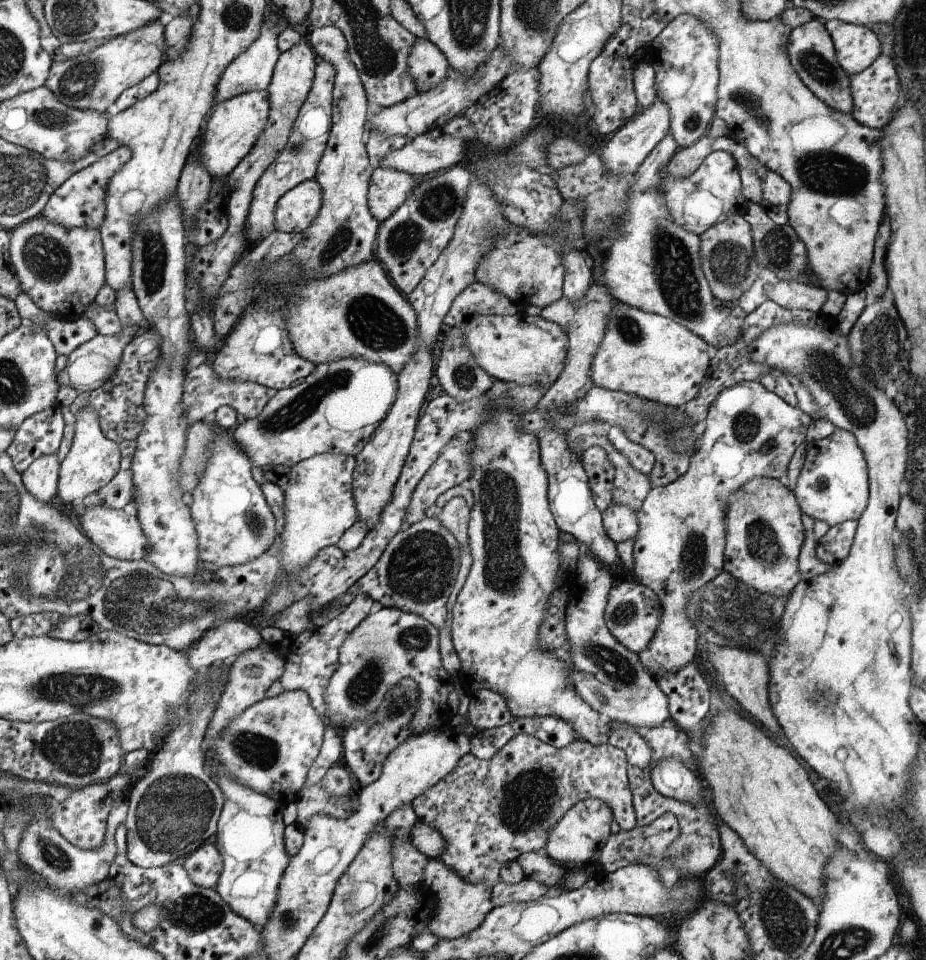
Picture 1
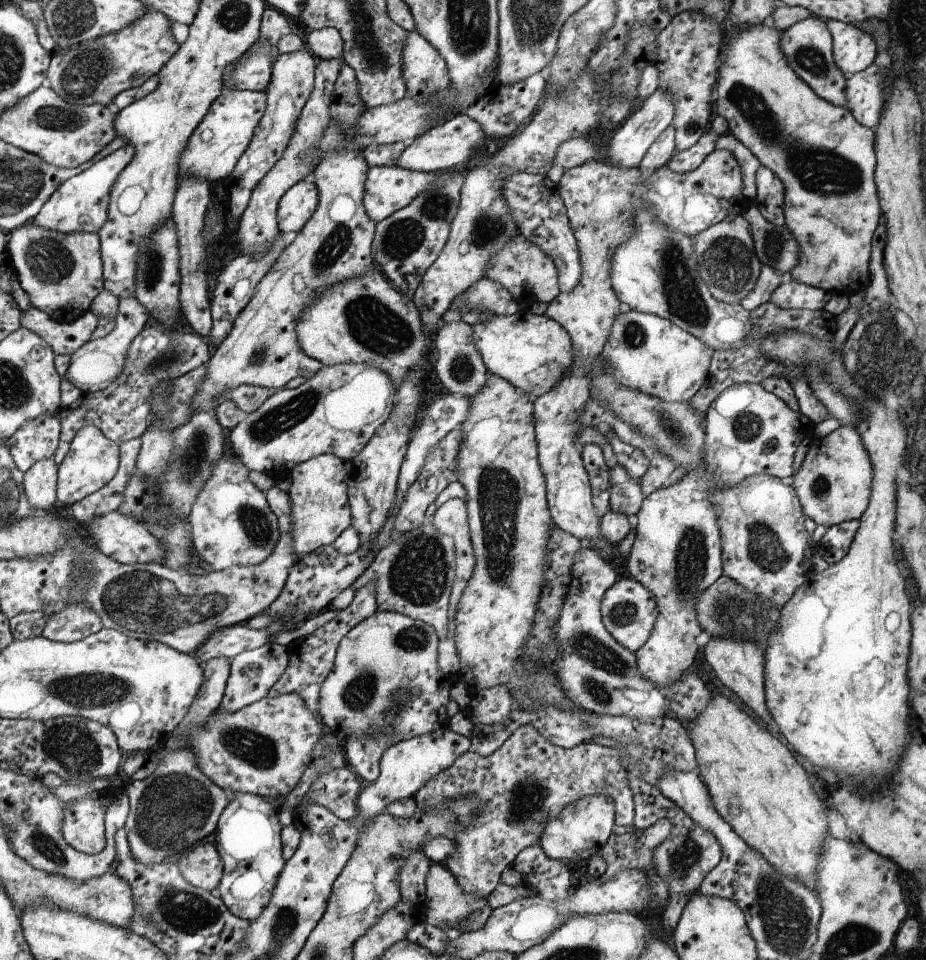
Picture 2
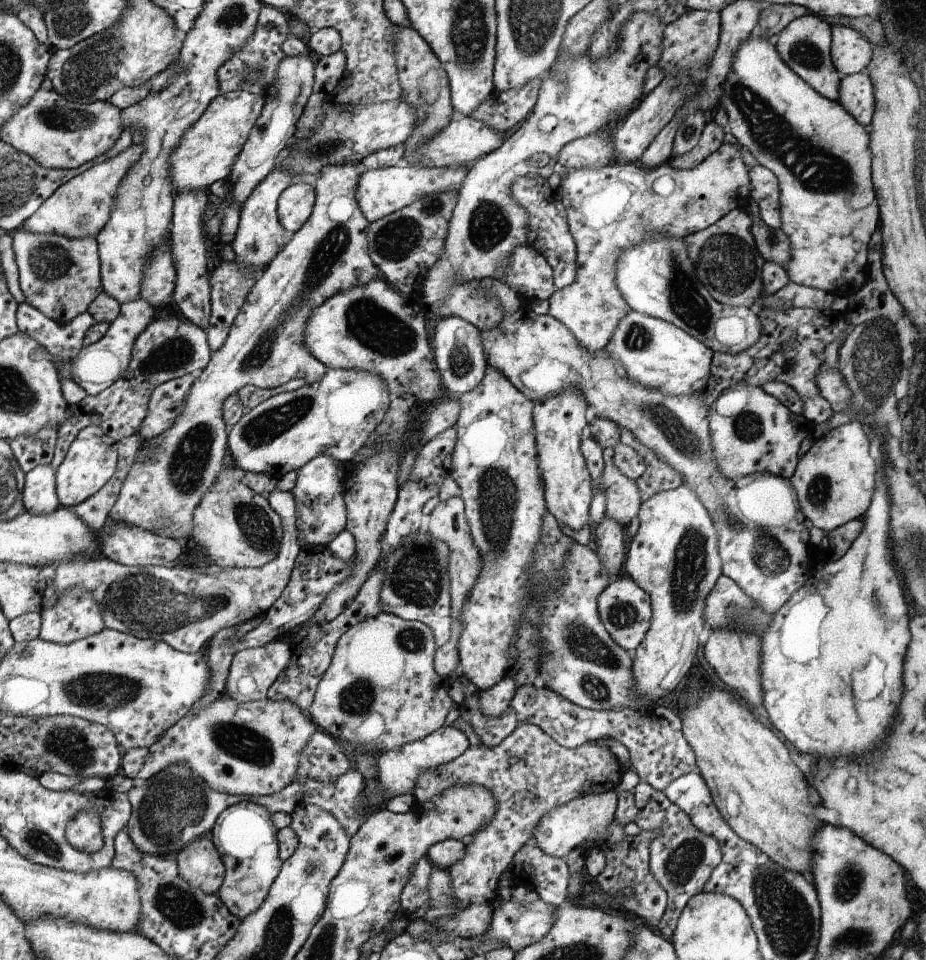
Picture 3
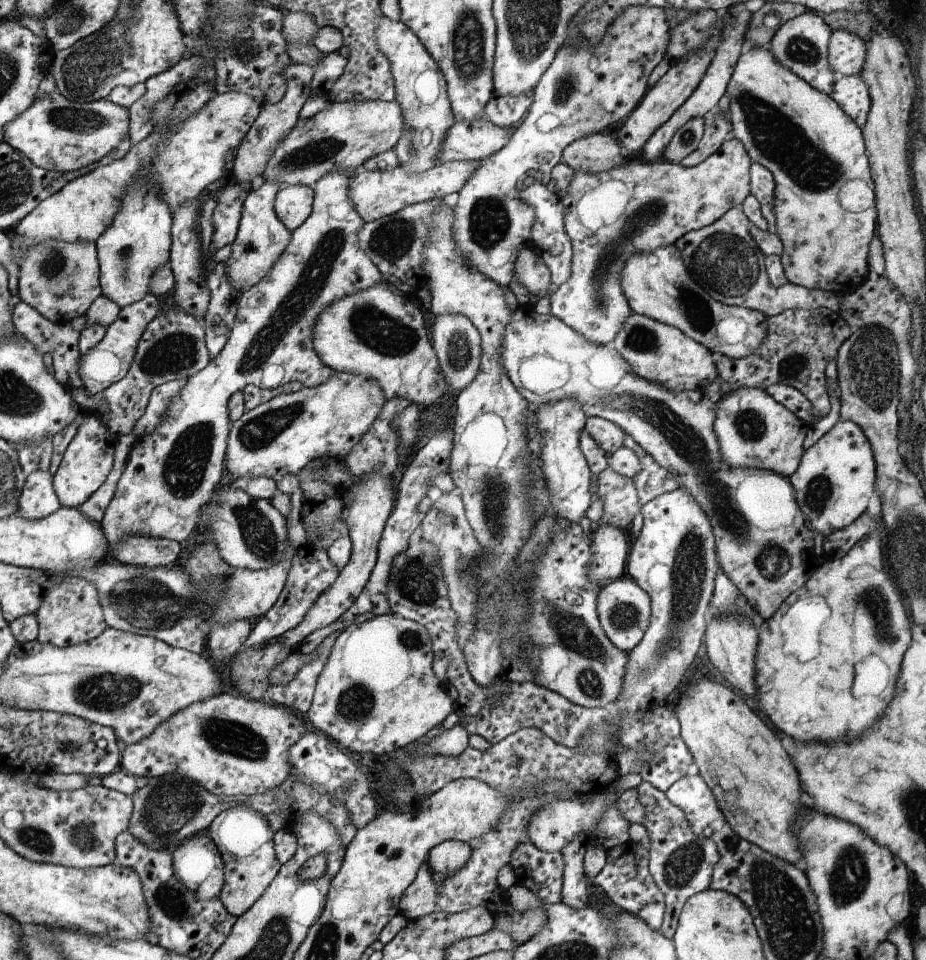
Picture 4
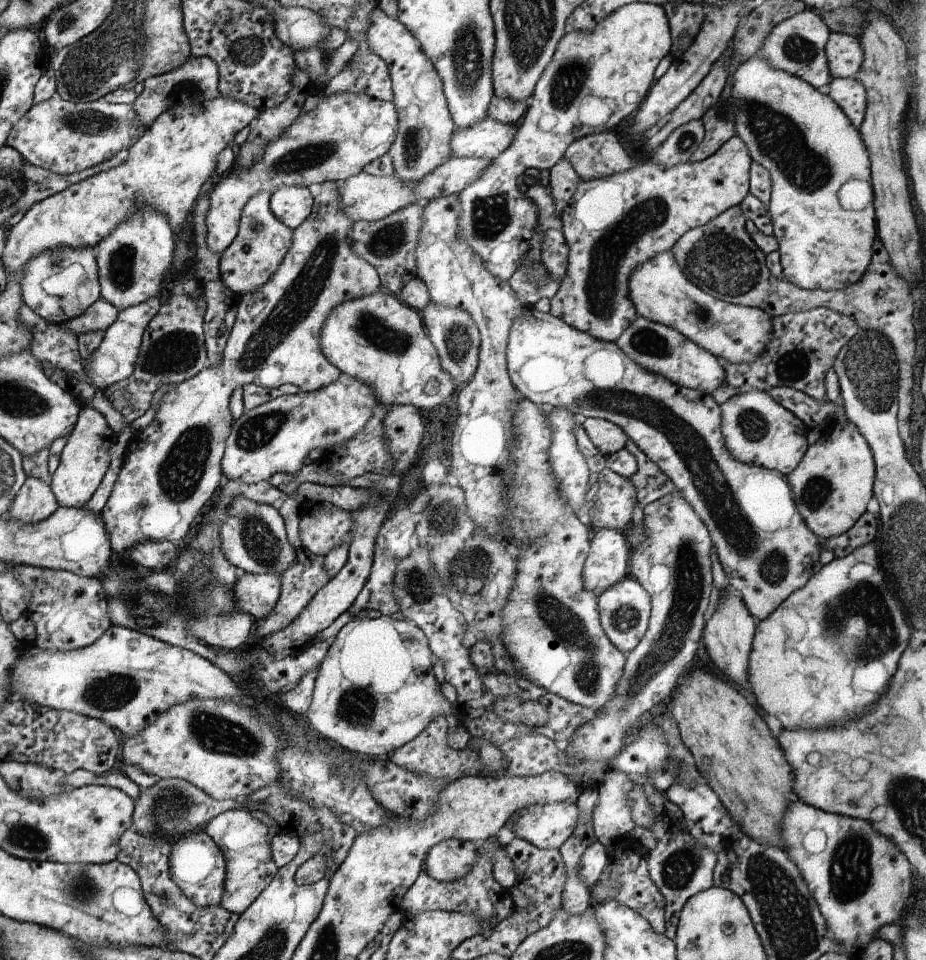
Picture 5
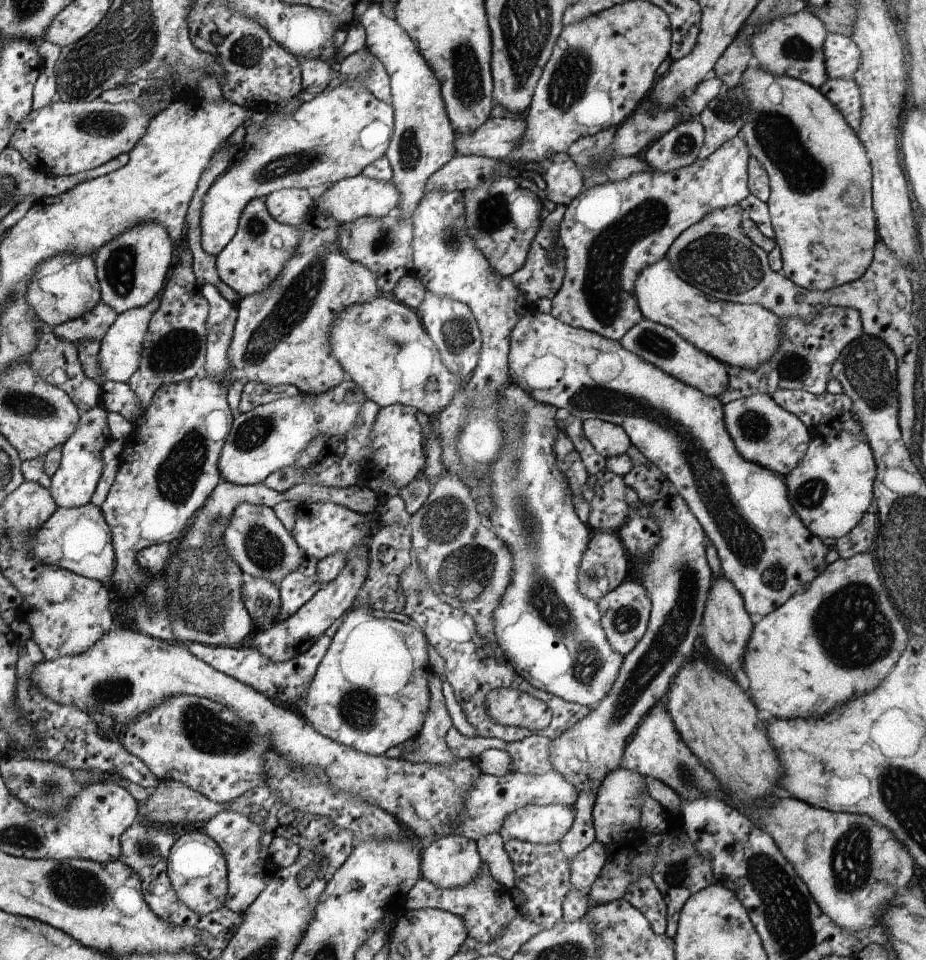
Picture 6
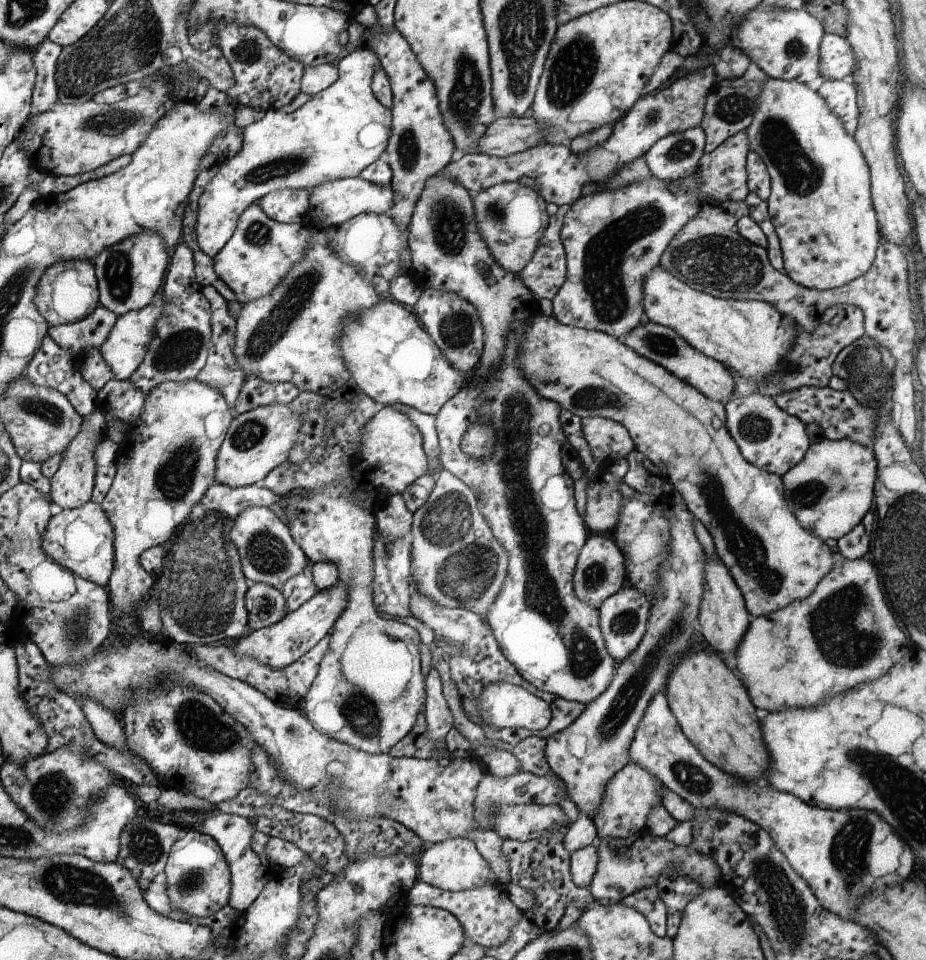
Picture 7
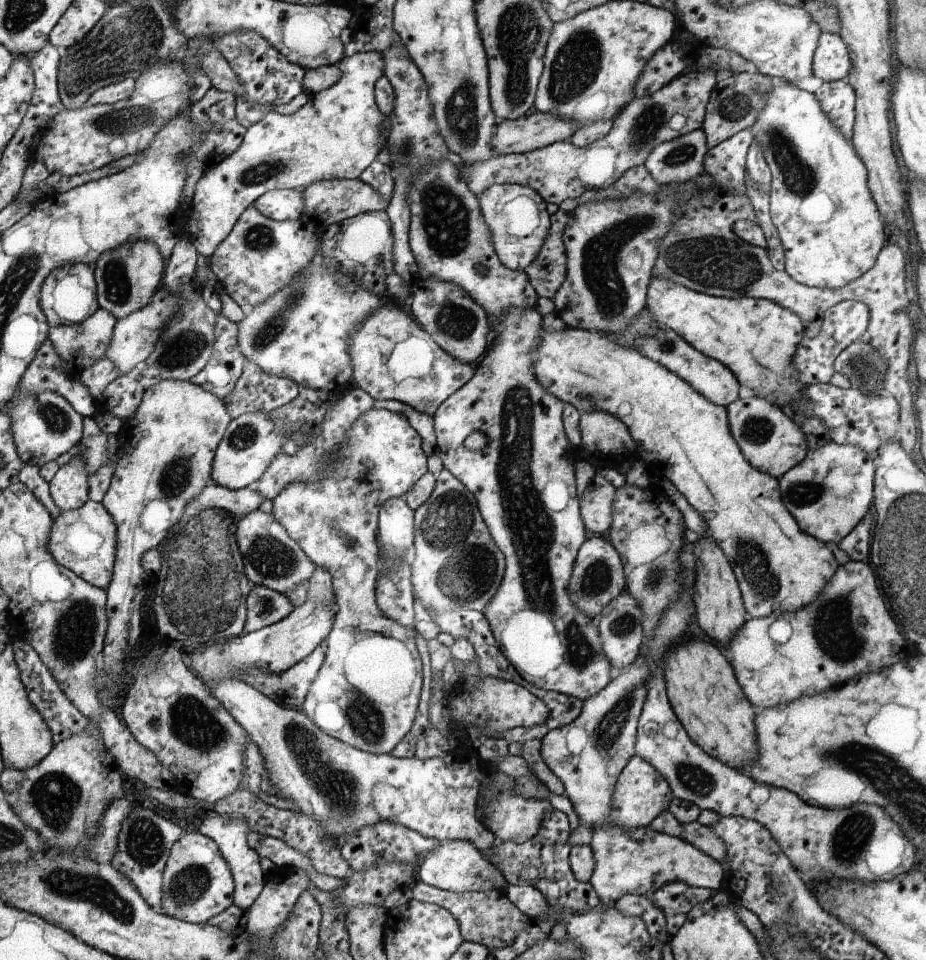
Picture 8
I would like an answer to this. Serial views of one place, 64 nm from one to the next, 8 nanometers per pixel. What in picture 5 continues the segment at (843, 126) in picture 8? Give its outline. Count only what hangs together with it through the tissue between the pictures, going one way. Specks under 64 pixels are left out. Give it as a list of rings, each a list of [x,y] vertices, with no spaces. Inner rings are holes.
[[[833,77],[828,88],[822,90],[838,104],[842,112],[857,129],[861,126],[866,112],[866,90],[856,77]]]

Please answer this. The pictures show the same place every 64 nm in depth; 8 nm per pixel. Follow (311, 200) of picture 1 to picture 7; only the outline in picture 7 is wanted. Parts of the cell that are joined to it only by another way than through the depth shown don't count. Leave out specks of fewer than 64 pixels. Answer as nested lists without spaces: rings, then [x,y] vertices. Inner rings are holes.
[[[282,189],[269,192],[257,203],[272,220],[303,224],[302,220],[310,208],[309,196],[306,189]]]

